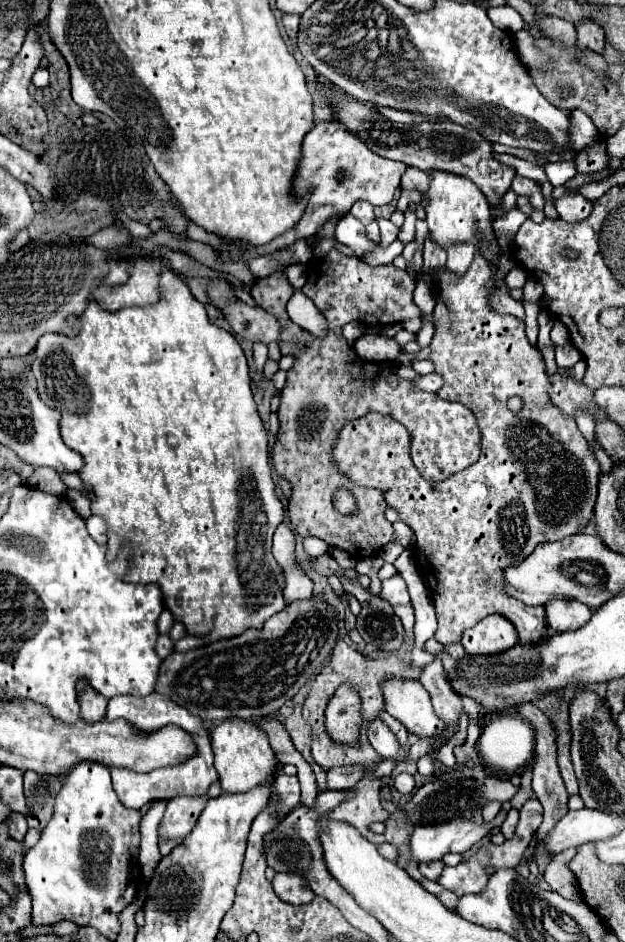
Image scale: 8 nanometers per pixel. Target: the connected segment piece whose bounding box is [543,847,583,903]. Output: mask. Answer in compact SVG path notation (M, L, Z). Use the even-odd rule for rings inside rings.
M570 847L563 851L561 855L555 855L553 861L547 865L543 877L553 891L557 891L561 897L571 899L571 901L581 901L581 893L577 887L577 879L569 871L569 861L576 855L577 847Z

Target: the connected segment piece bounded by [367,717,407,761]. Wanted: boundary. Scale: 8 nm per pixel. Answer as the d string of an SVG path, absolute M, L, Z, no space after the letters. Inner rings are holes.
M375 717L373 721L369 721L369 725L367 725L367 737L369 737L369 743L375 747L375 751L381 757L397 757L397 761L405 761L407 753L399 755L401 747L397 743L395 735L389 731L389 727L379 717Z

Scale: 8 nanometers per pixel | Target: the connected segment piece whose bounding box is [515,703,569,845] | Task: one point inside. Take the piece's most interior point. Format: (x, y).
(547, 783)

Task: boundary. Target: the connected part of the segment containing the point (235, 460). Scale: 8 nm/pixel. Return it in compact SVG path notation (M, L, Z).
M163 271L161 277L161 301L147 307L129 307L117 313L103 311L97 303L89 303L85 313L77 319L81 321L81 333L73 337L47 333L39 339L33 357L33 375L37 379L37 391L41 399L55 411L61 413L61 435L69 449L77 451L85 465L81 467L79 475L83 481L85 491L95 495L91 501L91 511L101 515L109 525L109 543L107 543L107 559L115 561L121 547L131 547L131 561L129 571L123 575L127 583L155 583L163 593L163 603L171 611L173 619L183 623L189 635L201 637L205 643L215 643L221 639L231 639L241 635L251 627L261 629L263 623L275 615L277 611L285 609L283 589L285 589L285 575L271 553L271 539L277 525L285 519L285 509L281 499L275 493L275 481L271 477L271 463L269 463L269 447L267 447L267 431L259 419L257 405L251 393L251 379L243 349L235 341L235 337L213 325L207 319L203 303L199 303L187 283L179 279L173 271Z

